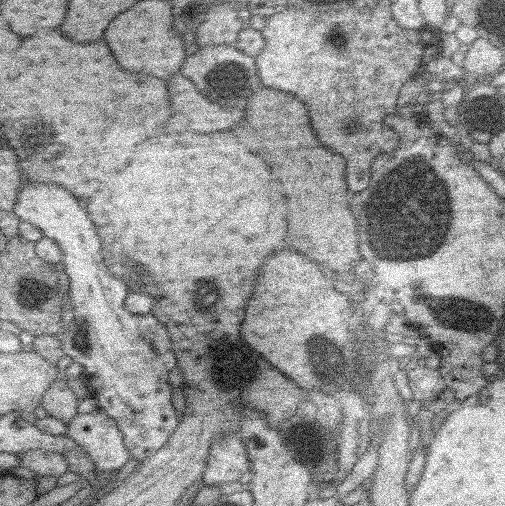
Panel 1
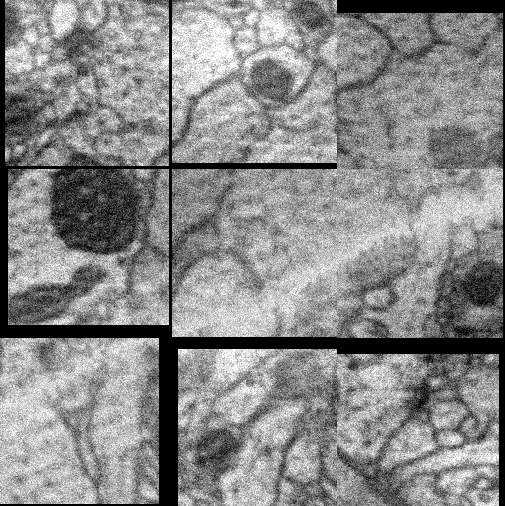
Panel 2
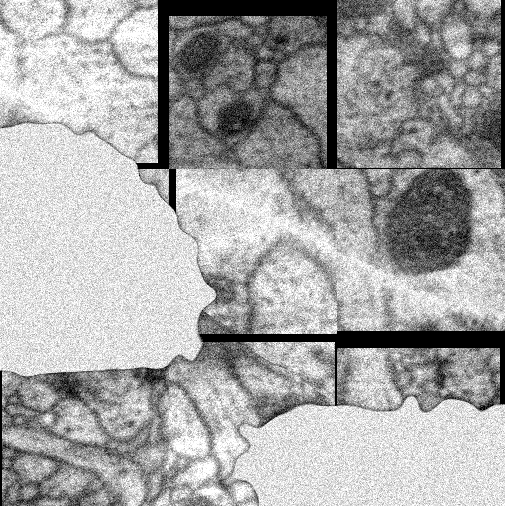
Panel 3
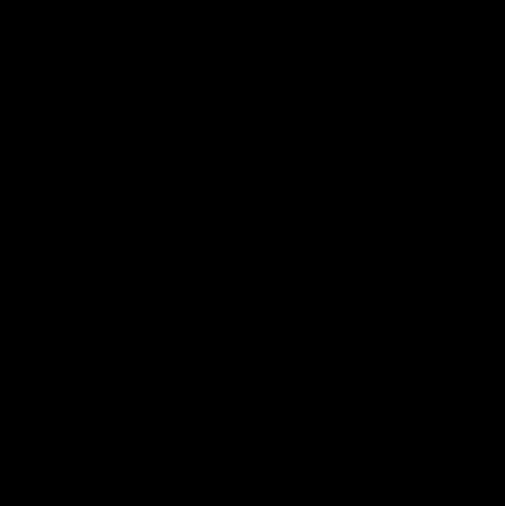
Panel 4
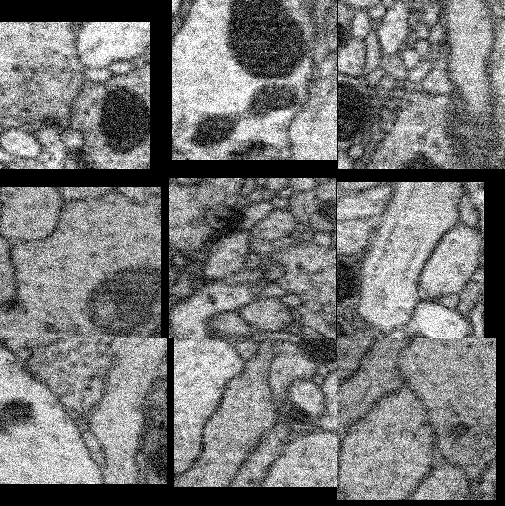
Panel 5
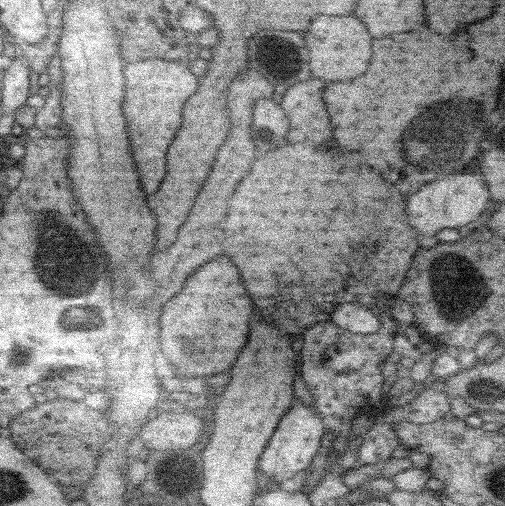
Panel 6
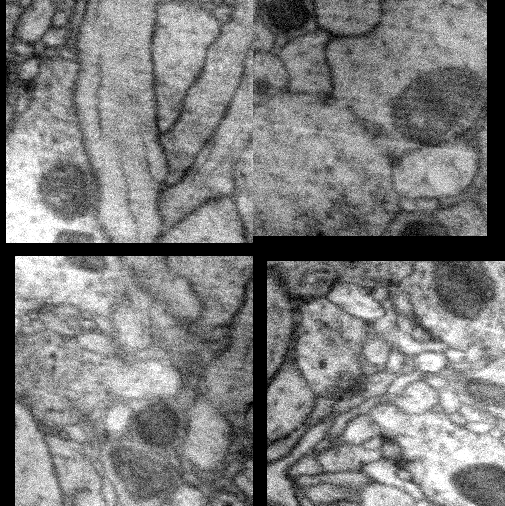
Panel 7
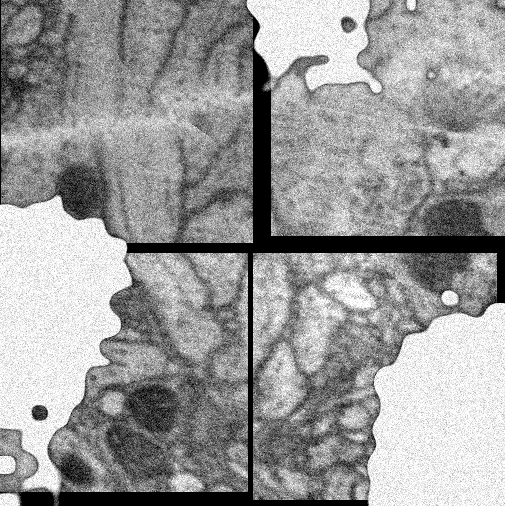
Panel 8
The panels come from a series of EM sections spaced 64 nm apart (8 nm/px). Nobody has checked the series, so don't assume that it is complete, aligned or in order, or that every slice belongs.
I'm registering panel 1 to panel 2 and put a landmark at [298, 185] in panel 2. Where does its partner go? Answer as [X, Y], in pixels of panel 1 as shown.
[199, 182]

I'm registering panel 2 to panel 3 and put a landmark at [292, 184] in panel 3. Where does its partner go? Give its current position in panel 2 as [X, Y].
[235, 174]

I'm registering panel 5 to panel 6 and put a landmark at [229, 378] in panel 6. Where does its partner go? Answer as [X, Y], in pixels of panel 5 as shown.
[396, 187]

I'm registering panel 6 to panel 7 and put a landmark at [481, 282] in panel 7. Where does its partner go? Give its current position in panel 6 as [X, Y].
[477, 282]

